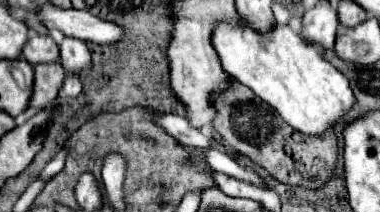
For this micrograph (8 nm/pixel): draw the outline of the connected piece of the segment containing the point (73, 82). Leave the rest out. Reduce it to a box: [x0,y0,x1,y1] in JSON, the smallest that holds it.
[63,74,81,98]

